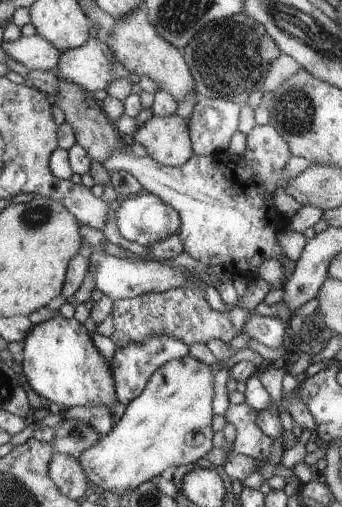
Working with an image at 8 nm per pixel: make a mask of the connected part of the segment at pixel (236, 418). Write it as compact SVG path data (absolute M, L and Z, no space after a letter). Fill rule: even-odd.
M245 402L229 405L223 416L237 432L231 450L254 460L266 461L272 450L273 437L257 424L257 411Z

